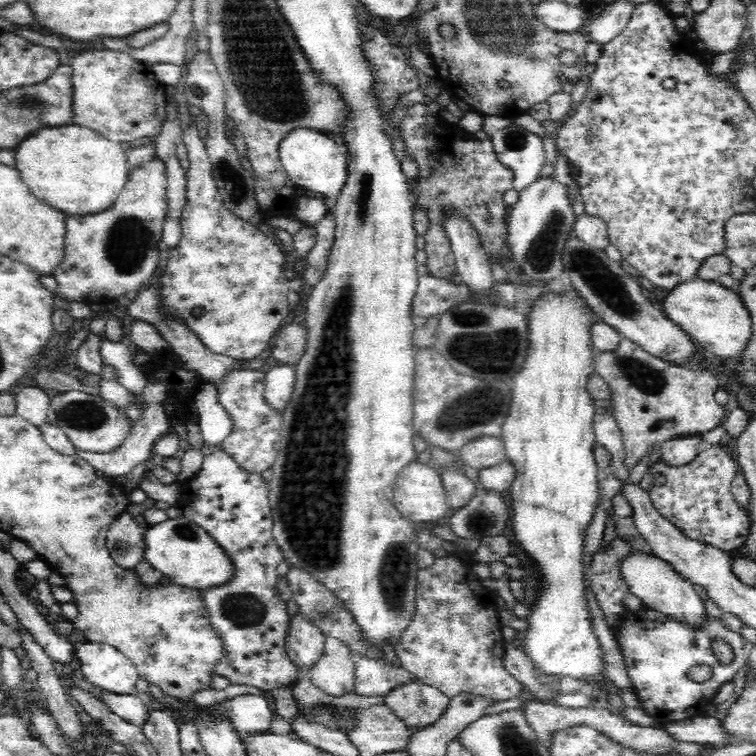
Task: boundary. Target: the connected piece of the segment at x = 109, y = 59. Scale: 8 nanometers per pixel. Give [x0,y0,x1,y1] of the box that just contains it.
[69,50,167,143]

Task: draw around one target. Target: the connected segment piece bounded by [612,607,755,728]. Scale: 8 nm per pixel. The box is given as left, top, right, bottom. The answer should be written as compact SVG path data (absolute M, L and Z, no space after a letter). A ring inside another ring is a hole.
M628 610L620 614L620 628L615 634L620 652L625 660L626 670L632 688L639 700L639 706L652 718L658 728L664 728L669 722L688 720L704 713L718 688L724 682L730 682L736 672L747 664L749 654L755 645L743 638L739 632L732 631L720 619L706 615L700 625L676 621L676 618L658 610ZM720 639L730 643L734 651L734 660L728 664L718 662L711 649L713 640ZM706 664L712 668L712 676L704 682L688 678L690 668Z

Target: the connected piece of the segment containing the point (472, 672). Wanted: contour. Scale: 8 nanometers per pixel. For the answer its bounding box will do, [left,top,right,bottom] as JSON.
[395,554,526,701]

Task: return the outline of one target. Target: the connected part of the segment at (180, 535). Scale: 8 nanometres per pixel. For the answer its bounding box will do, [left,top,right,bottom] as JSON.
[144,515,236,590]

